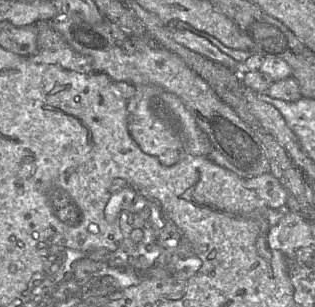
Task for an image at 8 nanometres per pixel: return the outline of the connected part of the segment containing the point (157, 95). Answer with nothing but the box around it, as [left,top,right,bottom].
[127,85,214,166]

